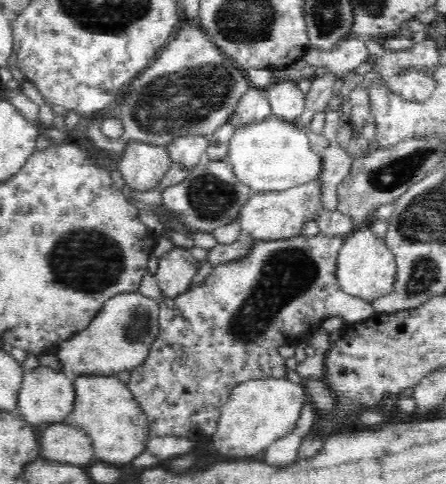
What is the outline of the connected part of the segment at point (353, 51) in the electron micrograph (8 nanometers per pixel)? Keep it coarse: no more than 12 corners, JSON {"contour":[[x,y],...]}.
{"contour":[[344,40],[330,51],[308,47],[322,56],[337,77],[355,71],[369,55],[361,40]]}

